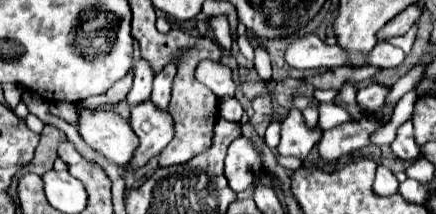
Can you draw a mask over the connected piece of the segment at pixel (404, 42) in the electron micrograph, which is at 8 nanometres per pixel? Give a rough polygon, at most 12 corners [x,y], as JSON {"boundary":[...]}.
{"boundary":[[418,26],[405,35],[387,40],[408,55],[414,44]]}

